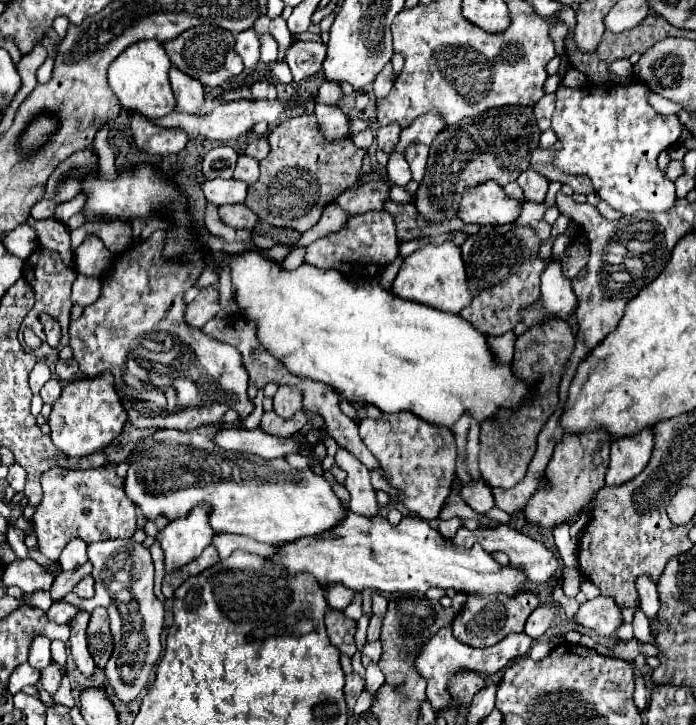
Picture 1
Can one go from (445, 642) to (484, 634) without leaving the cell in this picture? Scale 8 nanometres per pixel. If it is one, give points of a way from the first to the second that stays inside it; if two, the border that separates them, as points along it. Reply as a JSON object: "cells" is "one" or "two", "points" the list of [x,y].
{"cells":"two","points":[[451,626],[456,640],[474,648],[493,646],[511,633],[524,631]]}

